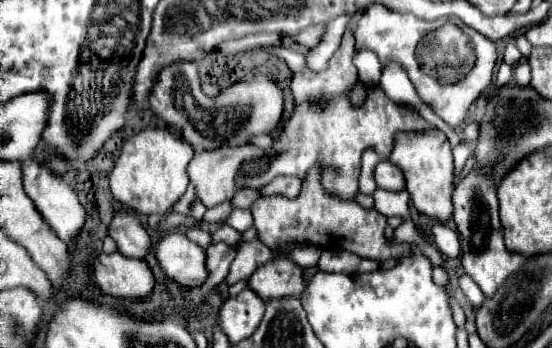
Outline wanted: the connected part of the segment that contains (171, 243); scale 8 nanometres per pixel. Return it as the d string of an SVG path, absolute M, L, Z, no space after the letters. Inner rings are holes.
M167 233L155 247L155 257L169 279L181 287L199 287L207 279L205 251L183 233Z

